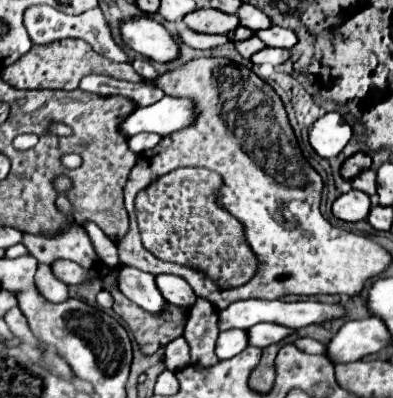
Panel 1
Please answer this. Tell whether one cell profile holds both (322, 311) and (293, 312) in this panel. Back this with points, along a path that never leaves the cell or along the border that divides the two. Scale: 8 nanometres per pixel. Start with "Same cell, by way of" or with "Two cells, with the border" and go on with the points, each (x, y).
Same cell, by way of (294, 315)

